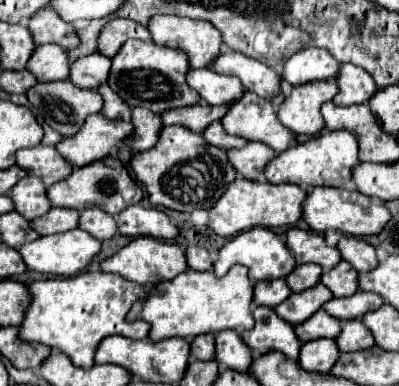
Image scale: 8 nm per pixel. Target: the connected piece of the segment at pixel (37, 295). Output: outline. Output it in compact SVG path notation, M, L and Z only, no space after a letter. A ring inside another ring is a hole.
M80 272L70 278L48 278L28 284L30 300L20 324L20 340L40 342L52 350L64 352L74 366L94 366L94 352L102 338L120 334L128 338L146 338L148 324L128 324L126 314L138 298L144 298L152 286L140 286L124 280L118 274Z

